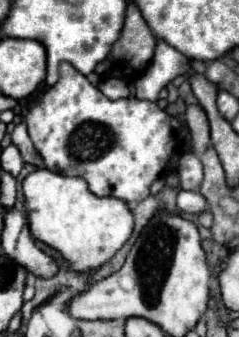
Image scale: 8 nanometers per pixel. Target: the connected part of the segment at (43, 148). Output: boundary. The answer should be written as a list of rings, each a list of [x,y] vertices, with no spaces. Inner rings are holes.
[[[60,64],[60,80],[50,86],[26,116],[28,134],[40,152],[44,166],[66,176],[80,176],[96,196],[114,196],[122,202],[140,202],[150,196],[150,186],[164,174],[168,162],[178,152],[176,136],[170,126],[170,116],[150,100],[120,98],[108,100],[82,72],[72,64]]]

